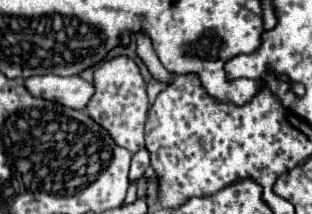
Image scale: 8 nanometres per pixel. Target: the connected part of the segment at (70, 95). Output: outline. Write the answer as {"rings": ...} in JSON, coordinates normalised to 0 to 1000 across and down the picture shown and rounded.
{"rings":[[[112,350],[112,360],[74,369],[74,397],[106,453],[157,463],[170,481],[189,481],[228,509],[272,509],[279,472],[304,435],[304,407],[285,379],[266,379],[253,350],[240,360]]]}

